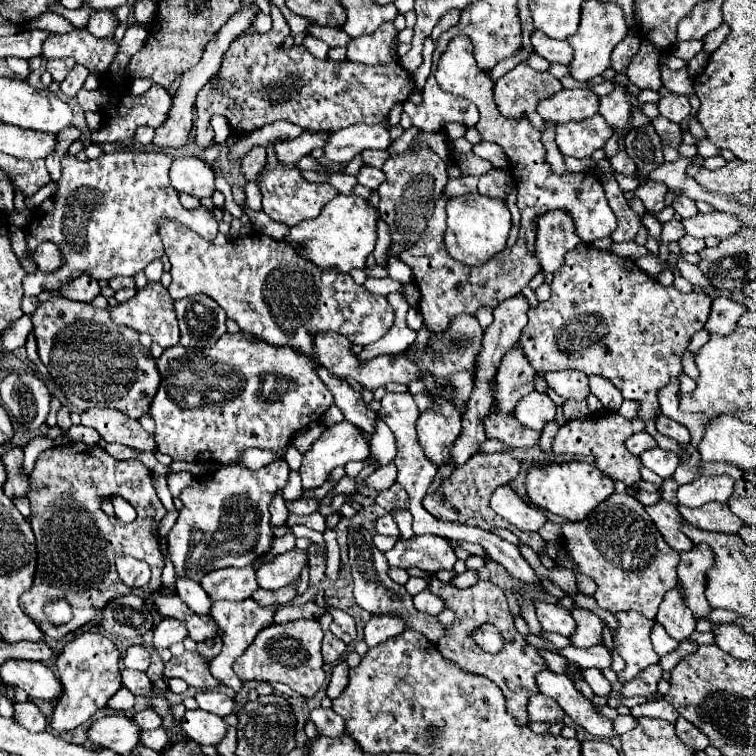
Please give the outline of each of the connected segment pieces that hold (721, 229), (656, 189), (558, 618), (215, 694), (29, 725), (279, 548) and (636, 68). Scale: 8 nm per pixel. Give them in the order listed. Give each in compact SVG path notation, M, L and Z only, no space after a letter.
M711 212L711 214L695 214L687 220L683 220L685 234L693 238L707 238L707 236L717 236L725 238L733 232L739 232L745 224L731 214L725 212Z
M643 182L637 190L635 190L635 196L643 202L643 206L647 208L647 212L651 214L657 214L665 208L663 200L665 200L665 194L669 190L663 186L663 184L653 184L653 182Z
M539 602L535 606L535 610L537 610L537 618L539 618L543 630L547 630L547 632L557 632L557 634L569 638L577 628L571 612L559 604Z
M213 690L213 692L197 692L195 694L195 700L199 704L201 710L205 712L213 712L217 716L225 716L233 710L233 698L219 692L219 690Z
M31 700L19 704L13 702L13 720L27 728L29 732L43 732L47 728L47 718Z
M285 534L283 538L277 538L277 540L275 540L275 544L273 544L273 552L271 552L267 558L263 558L263 562L273 560L277 554L287 552L287 550L293 550L293 548L295 548L295 536L293 536L293 534Z
M641 40L641 48L639 52L631 58L629 68L627 68L627 76L629 80L639 88L639 90L659 90L663 86L661 82L661 60L659 60L661 52L655 44L651 44L649 40Z

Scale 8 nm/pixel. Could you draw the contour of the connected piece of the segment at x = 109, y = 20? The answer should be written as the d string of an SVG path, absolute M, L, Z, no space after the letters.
M101 10L101 12L95 12L95 14L89 18L89 32L91 32L93 36L99 36L99 38L113 36L117 24L119 24L119 22L115 20L115 16L113 16L109 10Z

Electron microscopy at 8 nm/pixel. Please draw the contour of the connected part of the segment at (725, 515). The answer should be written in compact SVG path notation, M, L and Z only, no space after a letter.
M709 502L701 508L687 508L677 504L677 510L689 524L703 528L707 532L739 534L741 526L745 524L739 516L733 516L733 512L729 512L727 502Z

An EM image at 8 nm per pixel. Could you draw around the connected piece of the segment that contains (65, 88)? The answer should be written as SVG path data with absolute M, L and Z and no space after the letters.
M75 64L73 70L67 74L67 78L61 82L61 92L73 98L83 88L83 82L87 76L89 76L89 70L81 64Z

